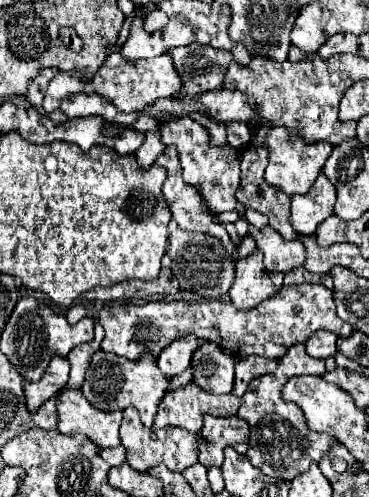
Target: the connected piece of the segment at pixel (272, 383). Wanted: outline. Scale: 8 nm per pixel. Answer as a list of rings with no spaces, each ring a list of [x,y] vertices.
[[[292,345],[292,349],[286,351],[286,355],[280,359],[278,371],[272,375],[262,375],[252,381],[248,387],[248,393],[242,397],[244,405],[238,411],[238,417],[248,421],[250,425],[250,449],[246,457],[252,461],[254,467],[258,467],[264,475],[276,477],[282,481],[292,481],[300,473],[306,473],[310,463],[318,463],[324,455],[328,455],[330,445],[334,445],[334,437],[328,437],[324,433],[310,431],[304,419],[302,409],[296,403],[282,399],[282,387],[290,377],[296,375],[322,375],[324,361],[318,361],[314,357],[308,357],[304,351],[304,345]]]

